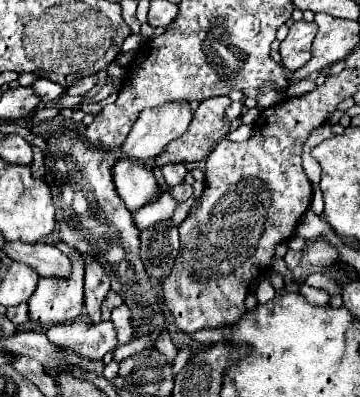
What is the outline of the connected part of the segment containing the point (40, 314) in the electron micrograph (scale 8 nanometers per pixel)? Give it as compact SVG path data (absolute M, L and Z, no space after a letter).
M75 250L71 256L73 276L67 280L41 278L29 298L29 318L43 326L73 322L83 310L83 260Z

